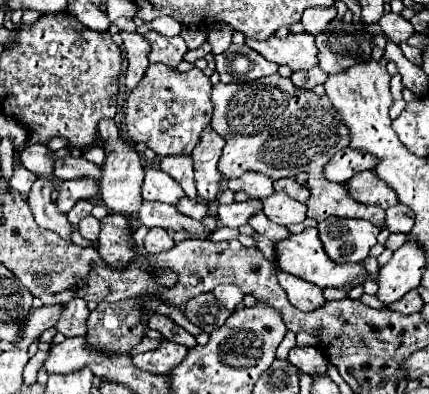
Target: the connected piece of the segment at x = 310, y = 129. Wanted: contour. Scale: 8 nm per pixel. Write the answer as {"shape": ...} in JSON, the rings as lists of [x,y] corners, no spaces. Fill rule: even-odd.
{"shape":[[[278,72],[260,80],[242,82],[242,84],[216,84],[212,88],[212,102],[214,102],[214,116],[212,116],[212,128],[226,140],[222,158],[218,162],[218,170],[226,178],[238,178],[244,172],[260,172],[270,176],[272,180],[296,176],[300,172],[308,174],[306,186],[310,190],[310,198],[306,202],[308,206],[308,218],[314,218],[316,222],[326,220],[328,216],[342,216],[342,218],[364,218],[372,222],[374,226],[384,226],[384,210],[380,206],[364,206],[350,198],[346,184],[328,182],[324,178],[324,164],[342,148],[348,146],[348,130],[342,122],[342,118],[336,114],[336,108],[332,106],[328,96],[316,96],[312,90],[300,90],[292,84],[290,78],[282,78]]]}

